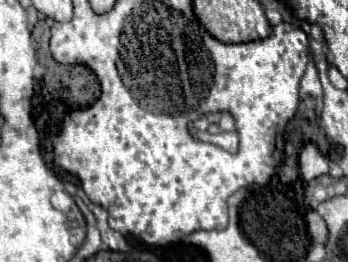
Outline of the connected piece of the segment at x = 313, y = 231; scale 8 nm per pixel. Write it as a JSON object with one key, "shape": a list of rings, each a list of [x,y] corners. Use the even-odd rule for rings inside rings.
{"shape":[[[309,211],[307,213],[307,227],[309,227],[309,235],[315,243],[325,243],[327,241],[327,225],[321,219],[321,215],[317,211]]]}

